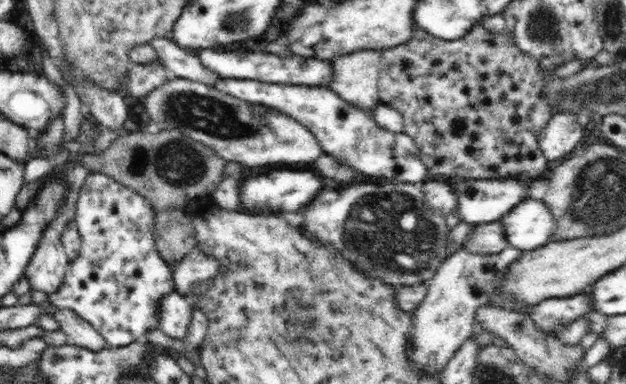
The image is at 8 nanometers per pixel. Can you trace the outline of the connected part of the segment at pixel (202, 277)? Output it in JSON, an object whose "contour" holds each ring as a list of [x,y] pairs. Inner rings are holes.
{"contour":[[[200,250],[190,252],[180,262],[172,262],[172,264],[168,262],[168,267],[172,272],[174,291],[188,299],[194,286],[204,285],[223,272],[218,259]]]}

